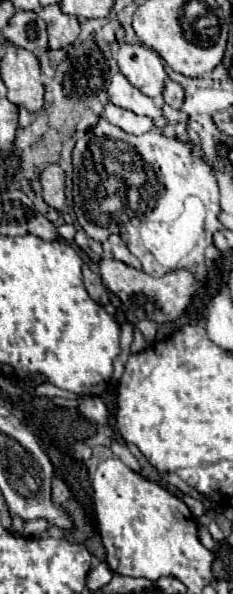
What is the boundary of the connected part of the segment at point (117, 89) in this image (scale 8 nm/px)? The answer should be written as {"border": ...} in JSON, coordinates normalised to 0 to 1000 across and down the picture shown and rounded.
{"border":[[[498,123],[464,143],[464,167],[506,177],[506,180],[532,180],[549,187],[575,187],[584,194],[635,194],[670,204],[678,214],[704,214],[712,210],[712,200],[687,187],[687,180],[670,177],[661,167],[627,163],[618,157],[601,157],[575,143],[558,143],[558,136],[524,126],[524,123]]]}

